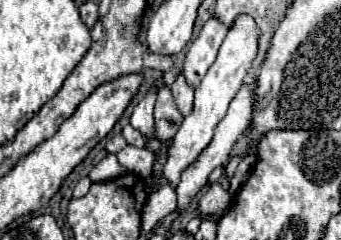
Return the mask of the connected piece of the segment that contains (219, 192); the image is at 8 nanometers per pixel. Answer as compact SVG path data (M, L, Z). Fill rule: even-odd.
M212 183L210 189L198 201L200 219L218 221L224 215L224 211L230 207L230 199L232 197L230 197L230 193L226 189L222 189L218 183Z

